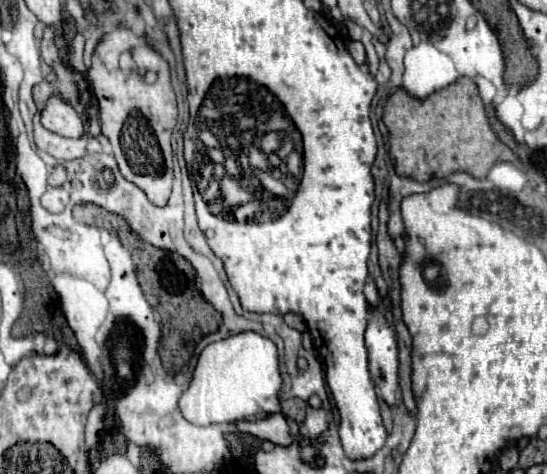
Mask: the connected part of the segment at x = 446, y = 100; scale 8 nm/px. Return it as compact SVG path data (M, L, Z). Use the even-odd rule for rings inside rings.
M458 78L426 100L414 100L398 88L386 100L382 120L390 130L390 156L396 160L394 168L398 176L426 182L434 176L446 178L452 172L466 172L476 180L484 180L488 170L500 160L518 164L516 154L490 128L484 102L472 78Z

